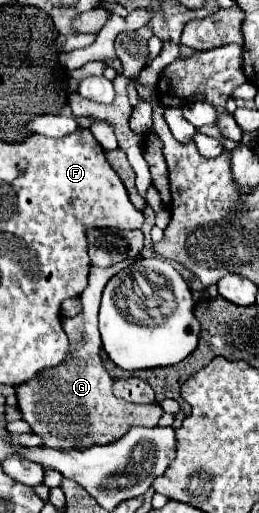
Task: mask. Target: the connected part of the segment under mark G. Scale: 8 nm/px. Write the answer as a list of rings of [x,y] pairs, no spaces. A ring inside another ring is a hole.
[[[135,256],[131,260],[125,260],[121,264],[113,264],[109,268],[97,268],[91,266],[89,272],[89,284],[83,290],[81,304],[83,310],[81,314],[77,314],[75,318],[63,318],[63,330],[69,336],[69,356],[65,364],[59,364],[57,368],[45,370],[41,372],[41,376],[35,376],[33,382],[29,384],[21,384],[17,386],[17,400],[19,400],[19,410],[23,420],[31,426],[31,432],[37,434],[43,440],[43,448],[57,448],[57,450],[73,450],[73,448],[91,448],[95,444],[113,444],[115,440],[119,440],[121,436],[127,434],[129,428],[133,426],[157,426],[157,420],[163,416],[163,408],[159,404],[133,404],[127,402],[119,396],[113,394],[113,378],[109,376],[109,372],[103,366],[101,360],[101,336],[97,330],[97,312],[99,312],[99,302],[101,302],[101,292],[105,288],[105,284],[109,282],[111,276],[115,276],[117,272],[121,272],[125,266],[133,264],[135,260],[139,260],[141,256]]]

